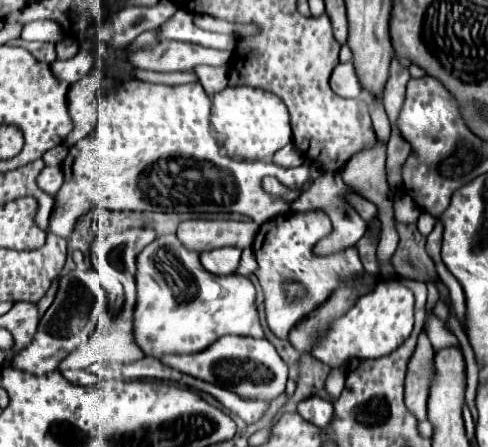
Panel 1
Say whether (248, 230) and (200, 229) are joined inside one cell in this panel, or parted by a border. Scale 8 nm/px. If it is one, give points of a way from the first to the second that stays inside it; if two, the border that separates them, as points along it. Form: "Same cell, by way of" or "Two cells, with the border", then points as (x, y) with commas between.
Same cell, by way of (224, 226)

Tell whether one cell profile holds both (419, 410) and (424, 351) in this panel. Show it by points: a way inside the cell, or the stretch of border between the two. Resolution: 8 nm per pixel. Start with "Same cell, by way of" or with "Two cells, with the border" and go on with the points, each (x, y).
Same cell, by way of (422, 381)

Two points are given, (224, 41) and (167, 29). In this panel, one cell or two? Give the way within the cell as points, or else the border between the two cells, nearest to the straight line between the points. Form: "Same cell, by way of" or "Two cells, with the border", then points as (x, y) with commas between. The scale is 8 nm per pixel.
Same cell, by way of (221, 41)

